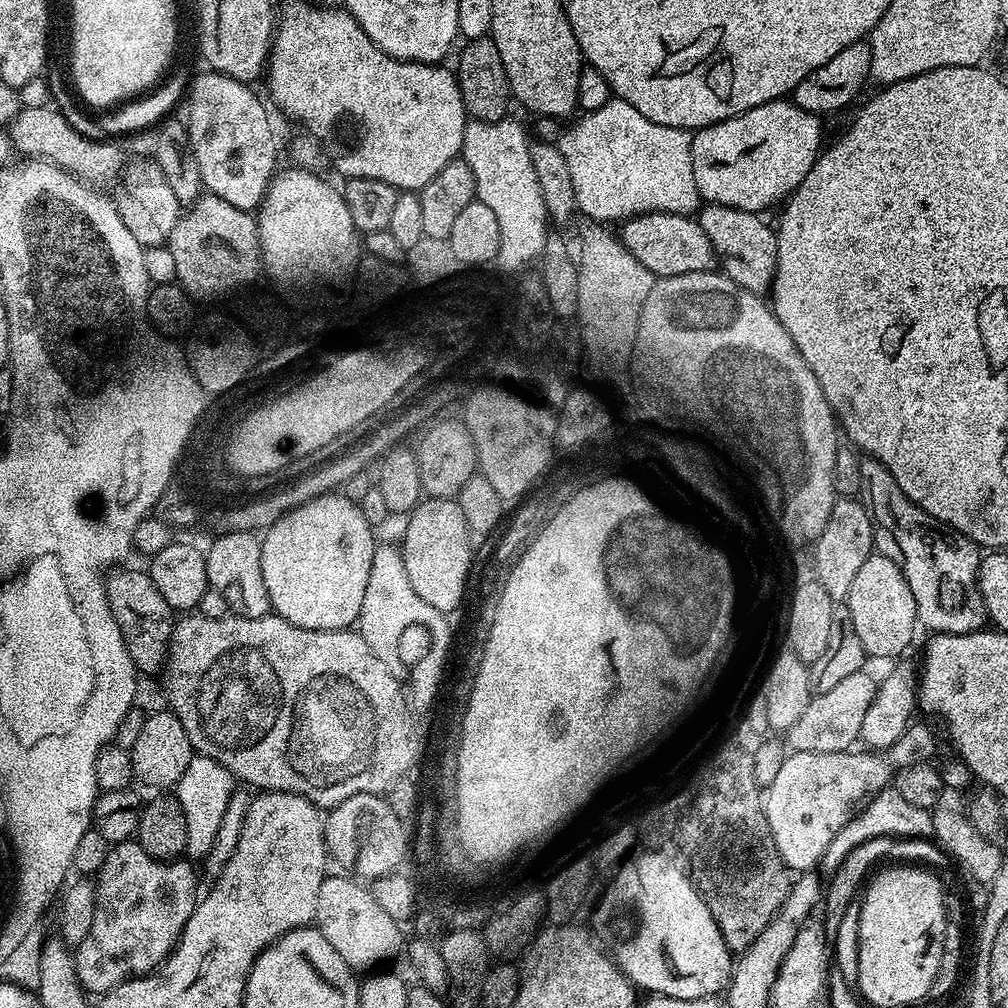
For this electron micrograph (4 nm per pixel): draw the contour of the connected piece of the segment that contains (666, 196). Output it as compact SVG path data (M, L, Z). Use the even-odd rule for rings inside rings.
M609 98L605 104L585 111L582 116L573 128L563 129L558 145L570 168L576 207L581 213L585 212L588 220L620 222L643 212L673 212L686 216L701 207L702 197L694 178L692 161L693 133L689 129L652 122L633 104L619 98Z

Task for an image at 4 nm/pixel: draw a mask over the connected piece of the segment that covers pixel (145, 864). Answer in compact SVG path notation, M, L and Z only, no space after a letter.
M135 839L125 840L122 844L113 844L109 847L108 857L106 858L106 862L102 862L102 870L95 877L94 883L96 886L96 909L94 910L94 922L90 922L90 934L86 934L86 938L82 938L82 942L80 944L75 945L74 948L74 959L76 962L76 973L78 974L78 978L80 979L80 984L83 986L85 993L93 994L92 992L96 992L95 994L103 994L111 990L111 988L116 988L122 982L126 982L127 980L132 980L135 976L147 976L156 971L157 968L160 967L161 964L164 963L164 960L172 953L172 949L176 947L180 942L180 935L182 934L182 930L186 926L186 922L190 922L190 914L196 908L198 903L198 891L196 892L196 874L198 878L198 872L191 868L190 865L187 864L189 861L184 858L177 858L174 860L156 860L150 854L146 854L146 850L142 850L142 846Z

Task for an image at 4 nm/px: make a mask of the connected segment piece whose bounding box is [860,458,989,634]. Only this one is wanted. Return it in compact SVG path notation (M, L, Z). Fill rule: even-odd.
M875 458L861 459L863 495L872 513L874 548L890 558L902 570L914 594L916 619L929 628L929 633L970 634L979 632L989 623L988 611L976 585L976 568L980 565L982 549L979 544L954 530L943 520L926 514L912 503L898 486L894 474Z

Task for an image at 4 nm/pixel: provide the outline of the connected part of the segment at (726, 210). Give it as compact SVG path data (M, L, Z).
M708 202L699 209L700 225L712 237L713 247L718 251L719 259L724 260L723 271L736 284L743 288L764 290L771 285L776 276L778 262L777 229L764 221L763 215L755 212L743 212L741 208L731 208L726 204Z

